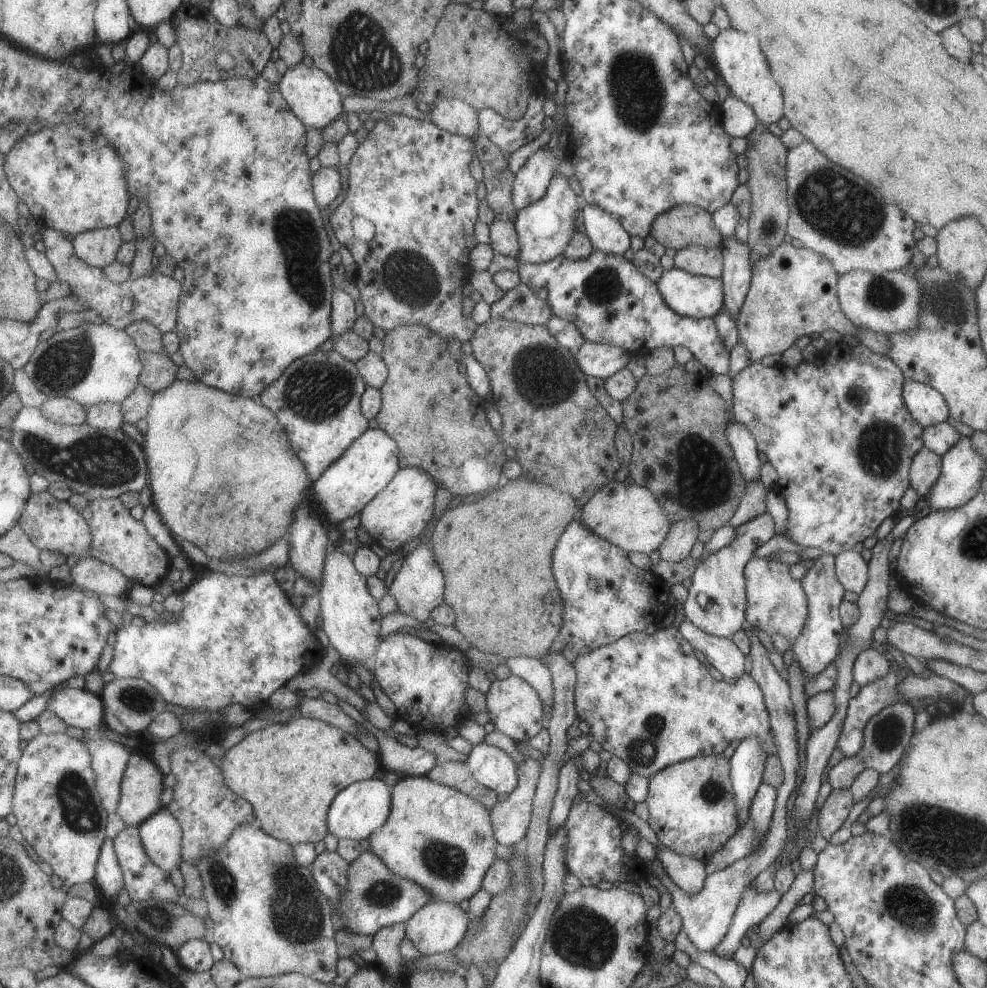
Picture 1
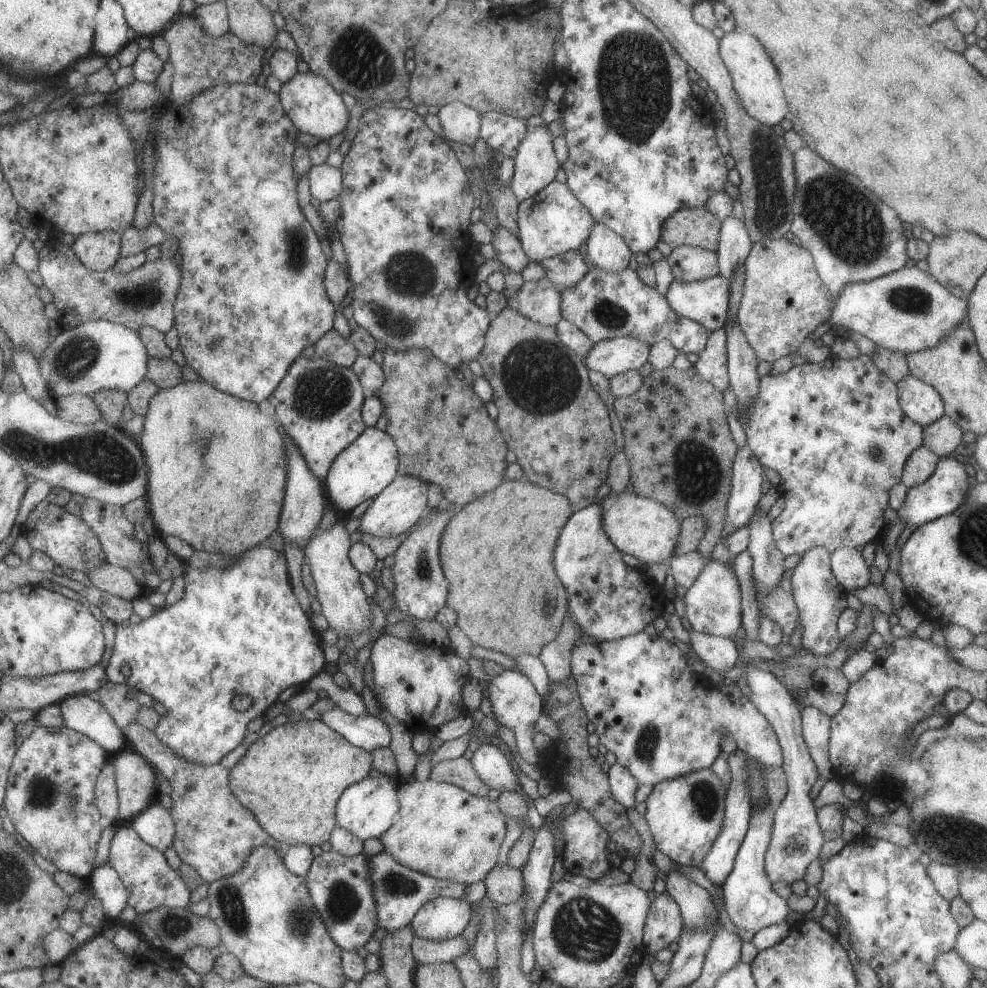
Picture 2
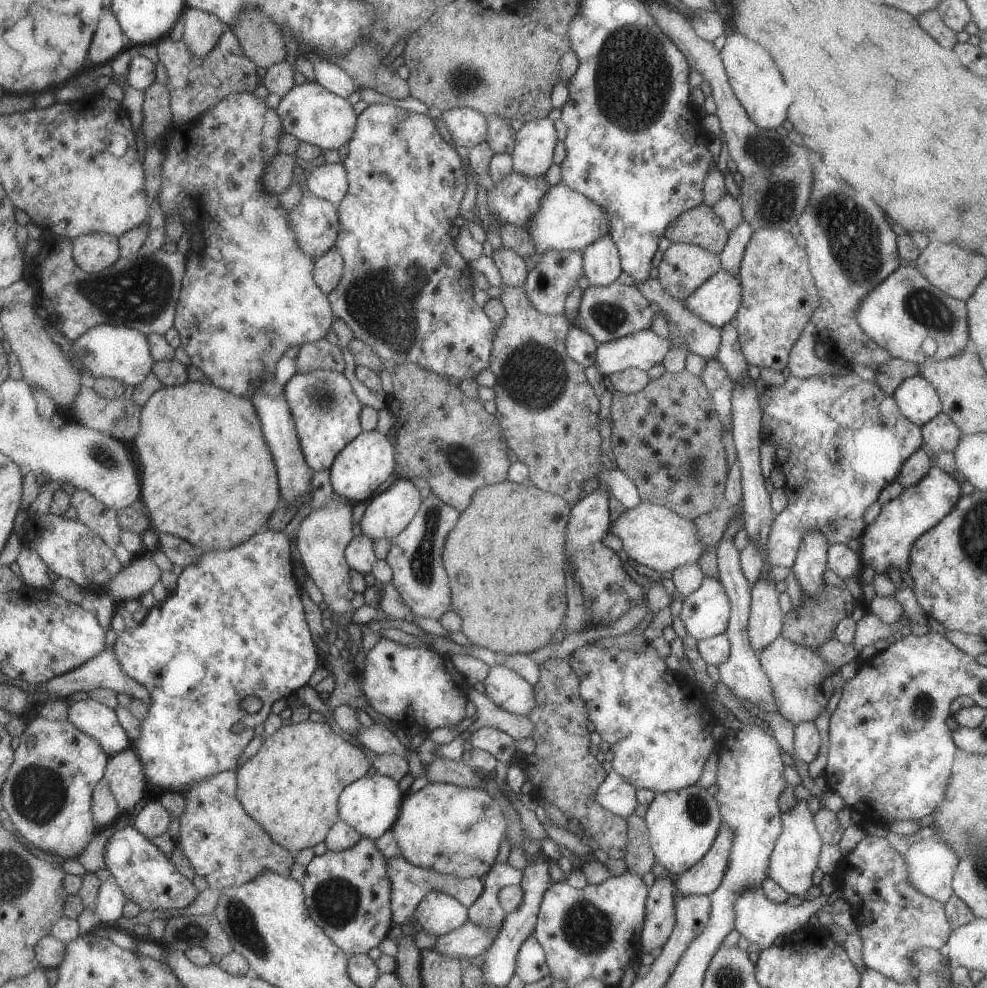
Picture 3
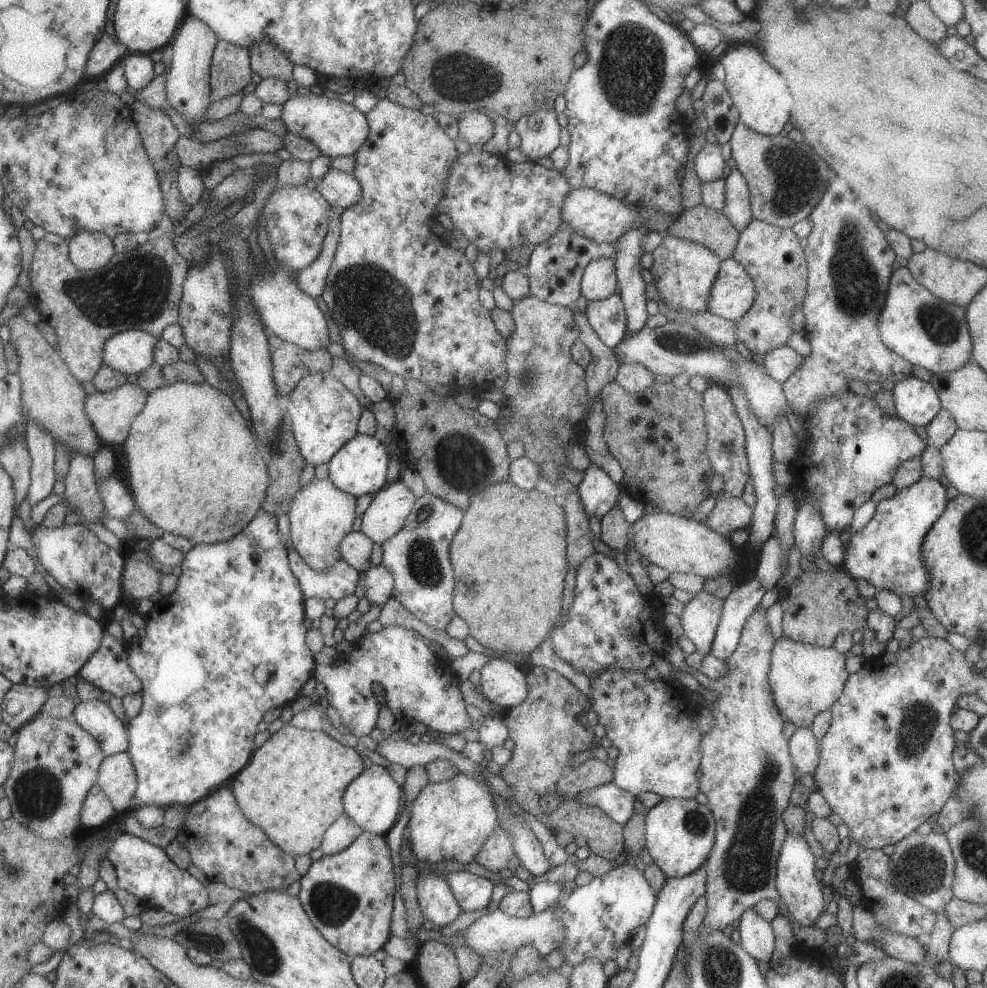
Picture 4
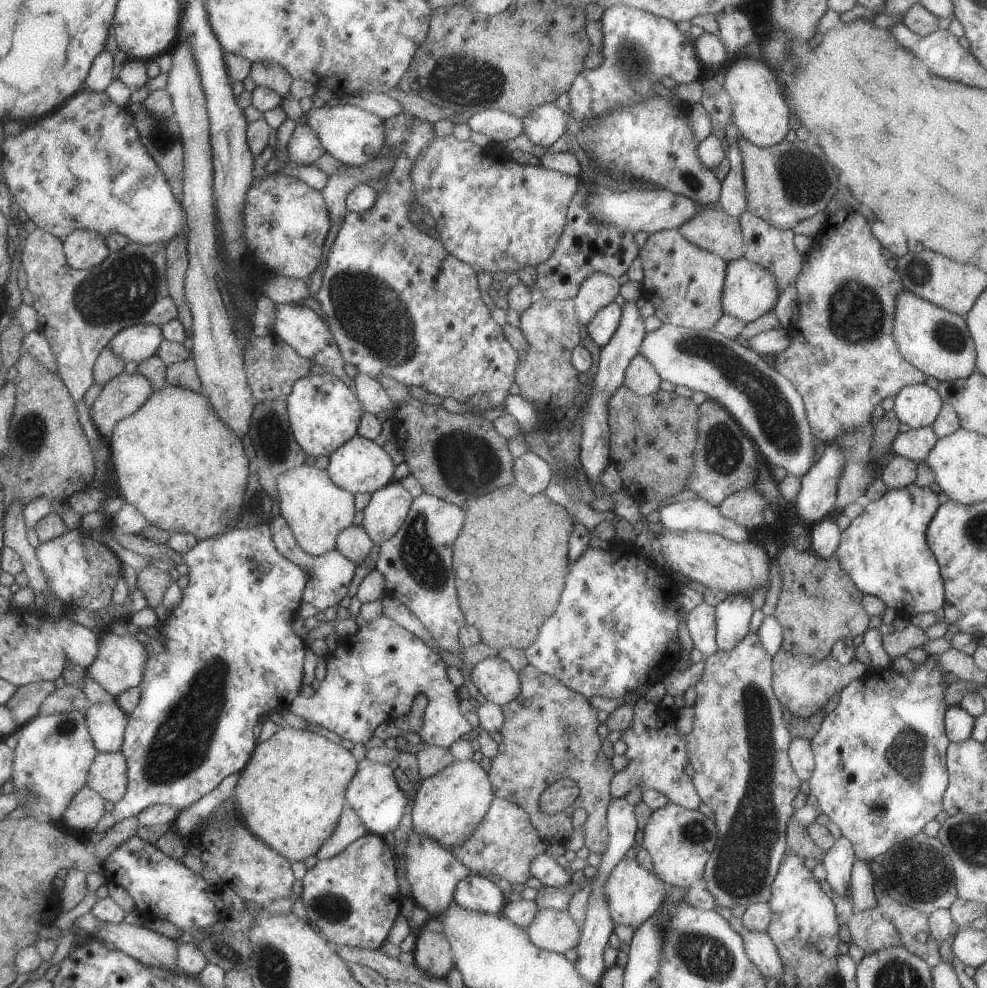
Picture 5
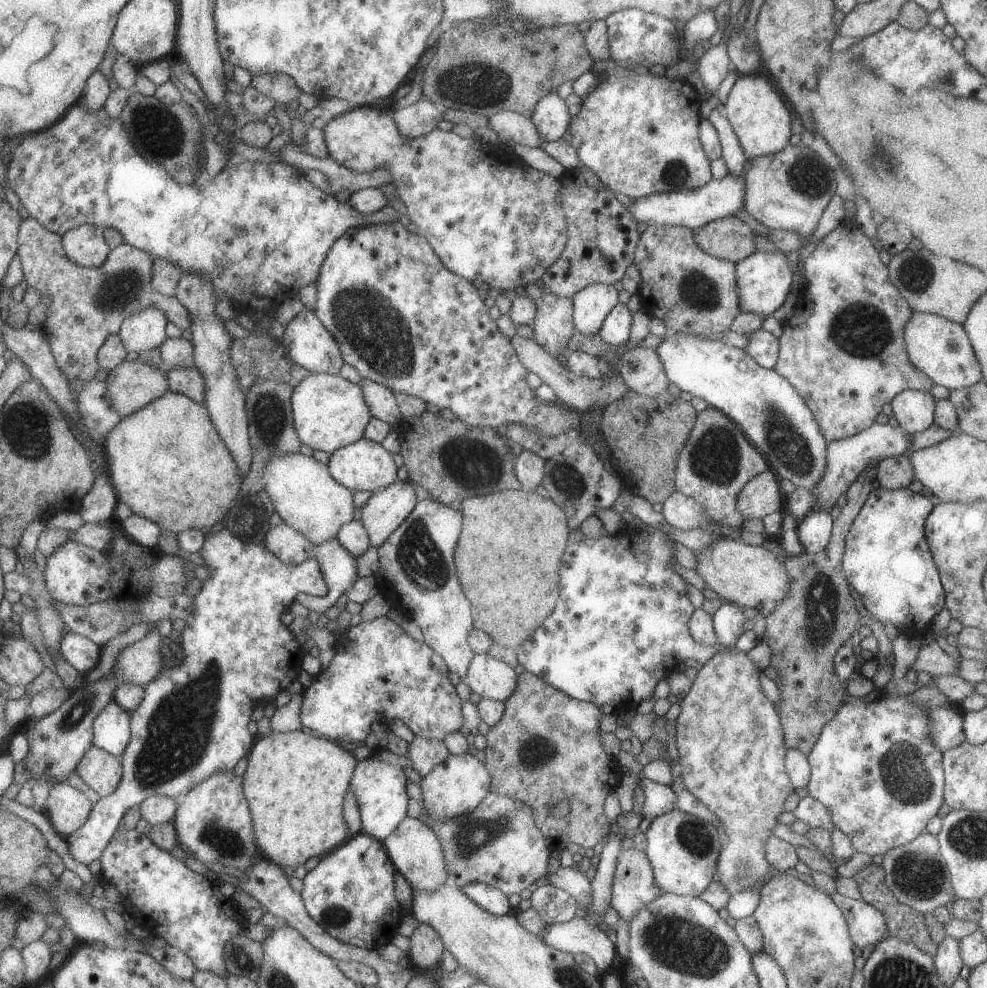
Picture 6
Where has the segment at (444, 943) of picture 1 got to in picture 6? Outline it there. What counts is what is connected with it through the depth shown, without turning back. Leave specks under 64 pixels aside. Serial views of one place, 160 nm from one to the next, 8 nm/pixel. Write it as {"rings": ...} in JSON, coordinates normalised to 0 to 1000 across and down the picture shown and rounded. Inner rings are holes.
{"rings":[[[411,826],[402,833],[396,844],[387,850],[402,883],[407,885],[417,900],[440,902],[454,892],[450,864],[439,839],[421,828]]]}

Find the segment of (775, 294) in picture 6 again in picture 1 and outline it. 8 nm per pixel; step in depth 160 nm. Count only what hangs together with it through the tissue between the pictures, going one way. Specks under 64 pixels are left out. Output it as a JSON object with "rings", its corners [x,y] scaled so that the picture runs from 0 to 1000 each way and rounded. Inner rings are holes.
{"rings":[[[682,268],[664,287],[672,306],[693,321],[722,322],[734,310],[729,282],[703,278]]]}

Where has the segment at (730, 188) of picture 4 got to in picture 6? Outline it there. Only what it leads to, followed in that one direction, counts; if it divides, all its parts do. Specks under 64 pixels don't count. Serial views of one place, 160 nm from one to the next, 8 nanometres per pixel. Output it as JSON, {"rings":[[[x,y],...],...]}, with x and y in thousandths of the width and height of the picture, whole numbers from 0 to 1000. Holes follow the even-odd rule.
{"rings":[[[723,109],[718,114],[716,121],[725,132],[727,143],[730,147],[732,159],[735,163],[738,175],[745,180],[753,178],[757,160],[737,118],[730,117],[726,110]]]}

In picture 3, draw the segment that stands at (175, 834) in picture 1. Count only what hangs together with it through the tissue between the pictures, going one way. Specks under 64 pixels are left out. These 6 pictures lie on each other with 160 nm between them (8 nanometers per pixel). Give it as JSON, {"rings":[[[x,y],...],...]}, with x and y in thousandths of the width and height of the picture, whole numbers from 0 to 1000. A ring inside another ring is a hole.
{"rings":[[[151,811],[137,824],[134,836],[137,837],[147,848],[164,845],[171,838],[172,824],[165,818],[162,811]]]}

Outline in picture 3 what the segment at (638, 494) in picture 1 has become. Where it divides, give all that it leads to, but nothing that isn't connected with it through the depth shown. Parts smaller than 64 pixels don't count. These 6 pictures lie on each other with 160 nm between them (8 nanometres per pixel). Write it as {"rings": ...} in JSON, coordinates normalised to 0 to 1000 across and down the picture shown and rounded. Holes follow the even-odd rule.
{"rings":[[[649,507],[638,515],[633,515],[616,532],[616,538],[630,549],[630,557],[637,568],[651,571],[666,579],[680,579],[686,574],[705,570],[712,553],[706,547],[704,533],[698,525],[689,523],[675,512]]]}

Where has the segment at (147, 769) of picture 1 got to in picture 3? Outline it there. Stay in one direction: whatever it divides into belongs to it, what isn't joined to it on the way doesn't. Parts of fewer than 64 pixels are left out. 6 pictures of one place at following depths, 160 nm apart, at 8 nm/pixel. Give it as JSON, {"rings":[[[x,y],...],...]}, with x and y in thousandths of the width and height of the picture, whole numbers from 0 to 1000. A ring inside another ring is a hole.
{"rings":[[[134,755],[109,766],[109,773],[105,777],[105,786],[110,796],[112,796],[122,822],[133,820],[143,810],[147,802],[150,801],[147,779]]]}

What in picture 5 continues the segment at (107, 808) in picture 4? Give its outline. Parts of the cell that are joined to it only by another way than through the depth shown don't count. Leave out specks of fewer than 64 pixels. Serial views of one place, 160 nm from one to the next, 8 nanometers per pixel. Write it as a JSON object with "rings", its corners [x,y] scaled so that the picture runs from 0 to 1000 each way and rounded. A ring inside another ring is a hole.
{"rings":[[[86,796],[84,800],[80,800],[78,804],[76,804],[76,808],[74,808],[74,812],[72,812],[72,816],[66,820],[66,824],[64,824],[64,832],[68,838],[72,838],[72,840],[78,840],[78,842],[87,841],[92,843],[94,838],[96,838],[96,834],[100,832],[100,828],[104,826],[106,820],[108,818],[104,818],[104,814],[109,814],[108,812],[104,812],[104,808],[97,801],[91,800],[90,796]]]}

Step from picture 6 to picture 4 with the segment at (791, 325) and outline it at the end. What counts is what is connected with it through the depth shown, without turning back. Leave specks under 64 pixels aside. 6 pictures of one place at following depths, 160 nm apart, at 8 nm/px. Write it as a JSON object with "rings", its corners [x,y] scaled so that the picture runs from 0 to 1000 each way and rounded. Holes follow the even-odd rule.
{"rings":[[[844,178],[840,181],[835,195],[832,197],[830,204],[822,212],[822,215],[817,219],[817,222],[821,225],[822,231],[820,237],[817,239],[818,247],[815,251],[815,258],[817,261],[818,270],[818,294],[815,305],[813,306],[813,317],[815,318],[816,329],[813,333],[815,342],[821,348],[821,358],[814,361],[811,371],[801,380],[795,387],[792,387],[793,399],[795,400],[796,407],[800,411],[802,417],[806,420],[807,427],[812,430],[812,433],[817,437],[817,443],[807,444],[806,463],[799,469],[797,474],[802,481],[802,488],[800,495],[802,498],[810,496],[812,504],[807,508],[807,513],[814,509],[823,509],[829,519],[834,525],[835,531],[840,539],[850,540],[854,537],[861,537],[862,522],[866,518],[867,514],[870,514],[872,510],[878,508],[881,505],[882,500],[891,492],[903,489],[908,474],[916,467],[925,463],[931,463],[939,451],[933,446],[933,443],[925,436],[925,432],[911,422],[902,422],[896,420],[889,406],[884,402],[878,402],[860,396],[859,387],[864,383],[869,383],[877,390],[880,387],[890,387],[891,382],[907,383],[908,387],[912,386],[915,382],[920,382],[925,379],[924,368],[914,363],[913,360],[907,358],[904,354],[901,354],[891,342],[889,334],[890,318],[895,312],[895,307],[898,301],[898,294],[903,279],[903,271],[905,271],[905,265],[909,262],[905,253],[901,249],[899,242],[895,239],[895,235],[889,230],[888,223],[884,222],[884,217],[879,212],[879,209],[868,198],[860,192],[860,188]]]}

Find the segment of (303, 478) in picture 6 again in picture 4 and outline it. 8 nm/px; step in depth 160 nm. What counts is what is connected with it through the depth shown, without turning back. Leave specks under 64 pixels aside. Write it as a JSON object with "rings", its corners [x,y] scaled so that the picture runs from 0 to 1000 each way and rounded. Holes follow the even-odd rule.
{"rings":[[[318,484],[298,500],[292,518],[294,541],[292,549],[301,558],[305,567],[318,578],[331,577],[344,562],[344,547],[357,536],[356,528],[361,523],[361,504],[339,494],[332,484]]]}

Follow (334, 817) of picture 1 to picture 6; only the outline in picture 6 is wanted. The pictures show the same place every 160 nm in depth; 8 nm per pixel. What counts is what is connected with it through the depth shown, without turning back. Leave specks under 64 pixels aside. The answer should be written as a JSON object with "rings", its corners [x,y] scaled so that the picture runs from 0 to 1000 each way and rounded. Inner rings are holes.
{"rings":[[[376,763],[370,768],[361,770],[354,800],[358,803],[365,822],[368,843],[387,852],[396,844],[402,833],[412,826],[411,789],[404,776],[386,771]]]}

